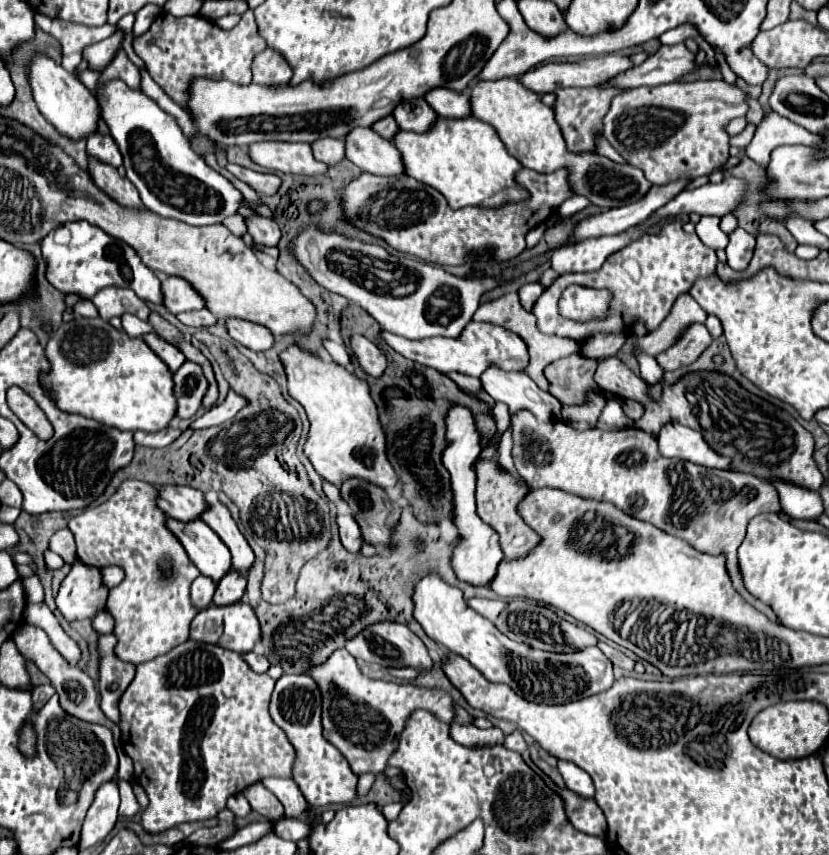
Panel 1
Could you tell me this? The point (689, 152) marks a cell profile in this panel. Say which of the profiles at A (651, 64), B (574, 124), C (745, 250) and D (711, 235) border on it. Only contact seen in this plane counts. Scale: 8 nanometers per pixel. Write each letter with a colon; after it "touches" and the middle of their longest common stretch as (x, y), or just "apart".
A: touches (651, 85)
B: touches (608, 109)
C: apart
D: apart

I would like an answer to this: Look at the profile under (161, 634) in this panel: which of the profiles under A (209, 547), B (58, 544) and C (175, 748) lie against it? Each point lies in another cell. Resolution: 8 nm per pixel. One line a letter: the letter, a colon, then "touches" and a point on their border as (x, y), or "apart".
A: touches (182, 546)
B: touches (74, 540)
C: touches (163, 654)

